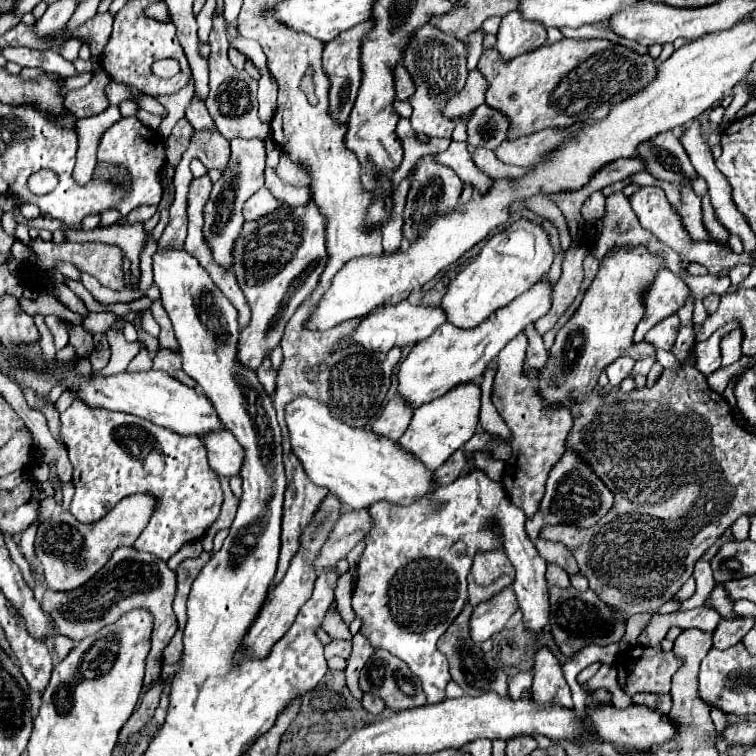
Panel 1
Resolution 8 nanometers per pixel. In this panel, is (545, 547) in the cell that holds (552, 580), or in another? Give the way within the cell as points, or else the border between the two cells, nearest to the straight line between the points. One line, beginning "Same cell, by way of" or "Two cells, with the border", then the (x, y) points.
Two cells, with the border (546, 564), (556, 564), (557, 566), (560, 566), (561, 568), (563, 568), (563, 570), (565, 570), (565, 572), (567, 572), (567, 574), (570, 577)

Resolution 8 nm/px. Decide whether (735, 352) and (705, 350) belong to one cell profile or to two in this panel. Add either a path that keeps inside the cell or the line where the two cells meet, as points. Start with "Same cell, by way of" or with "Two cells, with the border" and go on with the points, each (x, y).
Two cells, with the border (722, 365), (722, 358), (720, 353), (721, 340), (725, 336), (727, 336), (727, 334), (729, 334), (731, 330), (738, 329)

